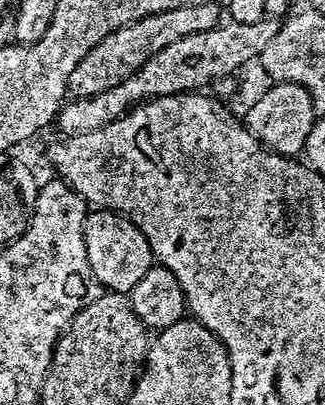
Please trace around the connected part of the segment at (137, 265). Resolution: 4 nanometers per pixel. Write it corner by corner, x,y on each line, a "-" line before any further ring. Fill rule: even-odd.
103,210
90,215
89,224
84,225
83,235
87,245
87,265
92,279
95,278
111,292
129,292
134,285
141,280
145,272
153,265
153,255
141,228
133,221
128,214
120,214
113,210

